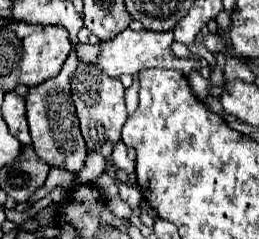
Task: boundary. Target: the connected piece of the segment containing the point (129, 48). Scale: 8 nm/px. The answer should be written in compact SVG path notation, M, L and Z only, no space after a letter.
M126 29L126 31L122 31L120 35L116 35L116 37L110 39L110 41L102 41L102 43L98 43L98 45L78 45L76 51L78 51L78 55L80 55L80 61L102 65L104 73L108 73L110 77L120 77L120 75L124 75L124 73L136 75L138 71L142 71L142 69L146 69L146 67L176 69L176 71L180 71L180 73L184 73L184 75L188 75L194 67L200 69L200 63L194 61L194 59L178 59L178 57L174 57L172 51L170 51L172 41L174 41L172 31L156 33L156 31L146 31L146 29L140 29L140 31Z

